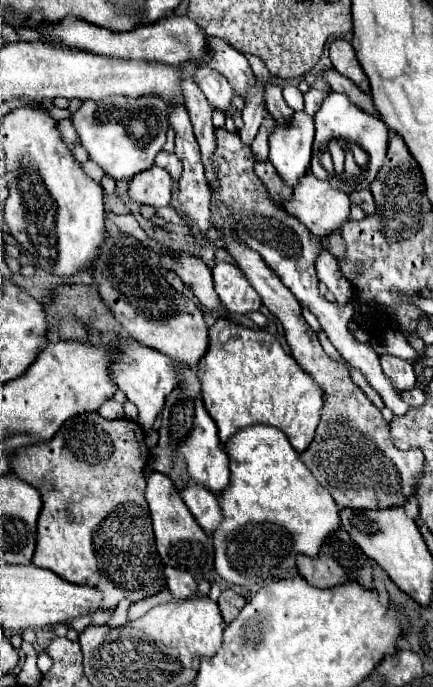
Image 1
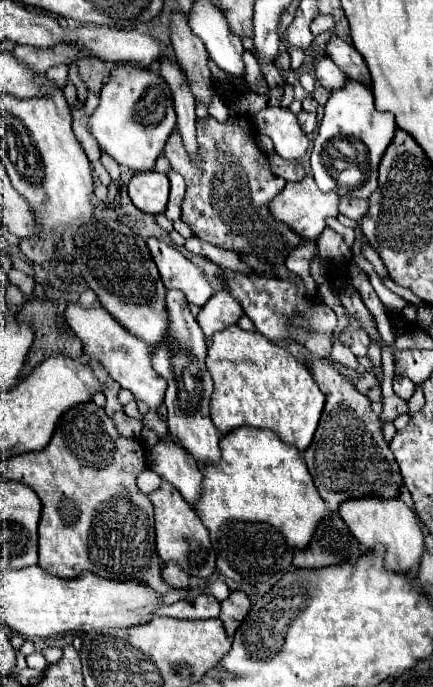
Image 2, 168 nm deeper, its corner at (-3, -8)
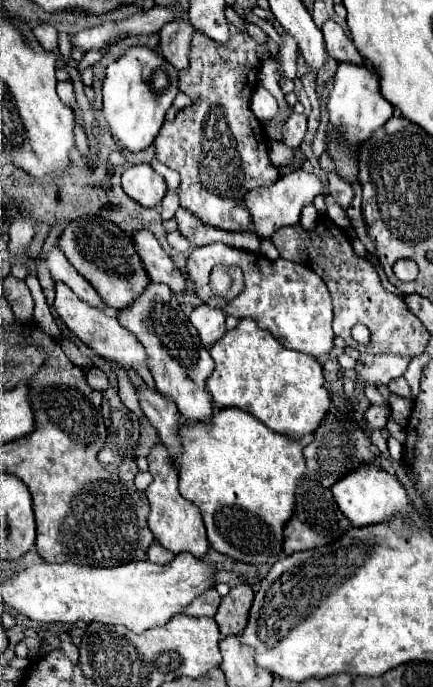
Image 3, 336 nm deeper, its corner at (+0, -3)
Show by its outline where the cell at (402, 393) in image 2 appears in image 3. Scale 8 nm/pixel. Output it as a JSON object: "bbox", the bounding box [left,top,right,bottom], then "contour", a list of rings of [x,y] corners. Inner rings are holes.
{"bbox":[388,377,410,397],"contour":[[[404,377],[388,383],[388,389],[390,389],[392,393],[400,395],[400,397],[410,397],[410,385],[408,385],[408,381],[406,381]]]}

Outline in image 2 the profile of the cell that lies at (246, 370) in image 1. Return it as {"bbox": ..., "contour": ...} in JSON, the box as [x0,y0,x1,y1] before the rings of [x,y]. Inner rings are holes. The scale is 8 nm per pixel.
{"bbox":[207,326,325,452],"contour":[[[231,326],[213,334],[207,368],[215,382],[211,420],[221,434],[239,426],[251,426],[273,430],[283,442],[301,452],[311,444],[325,396],[307,366],[293,358],[283,346],[273,344],[259,332],[245,332],[239,326]]]}

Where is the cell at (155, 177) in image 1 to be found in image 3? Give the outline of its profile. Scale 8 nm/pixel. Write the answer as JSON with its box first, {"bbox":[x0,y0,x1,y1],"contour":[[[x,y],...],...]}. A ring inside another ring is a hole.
{"bbox":[122,163,166,207],"contour":[[[148,163],[132,165],[122,173],[122,187],[142,207],[160,205],[166,193],[166,181]]]}

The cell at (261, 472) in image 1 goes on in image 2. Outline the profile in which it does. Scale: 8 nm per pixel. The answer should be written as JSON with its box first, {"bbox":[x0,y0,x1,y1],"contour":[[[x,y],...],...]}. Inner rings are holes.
{"bbox":[193,428,327,582],"contour":[[[235,428],[221,438],[219,464],[201,466],[203,496],[193,508],[211,534],[213,550],[217,552],[217,568],[235,582],[267,582],[285,574],[293,560],[295,548],[307,548],[317,524],[327,516],[327,506],[321,500],[313,478],[303,464],[301,452],[295,446],[281,442],[271,430],[261,428]]]}

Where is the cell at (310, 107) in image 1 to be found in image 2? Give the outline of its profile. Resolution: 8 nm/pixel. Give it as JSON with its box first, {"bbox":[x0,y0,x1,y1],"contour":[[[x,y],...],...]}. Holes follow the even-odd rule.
{"bbox":[297,112,317,134],"contour":[[[299,112],[297,114],[297,120],[299,120],[299,126],[309,134],[315,130],[317,126],[317,116],[315,114],[309,114],[309,112]]]}

